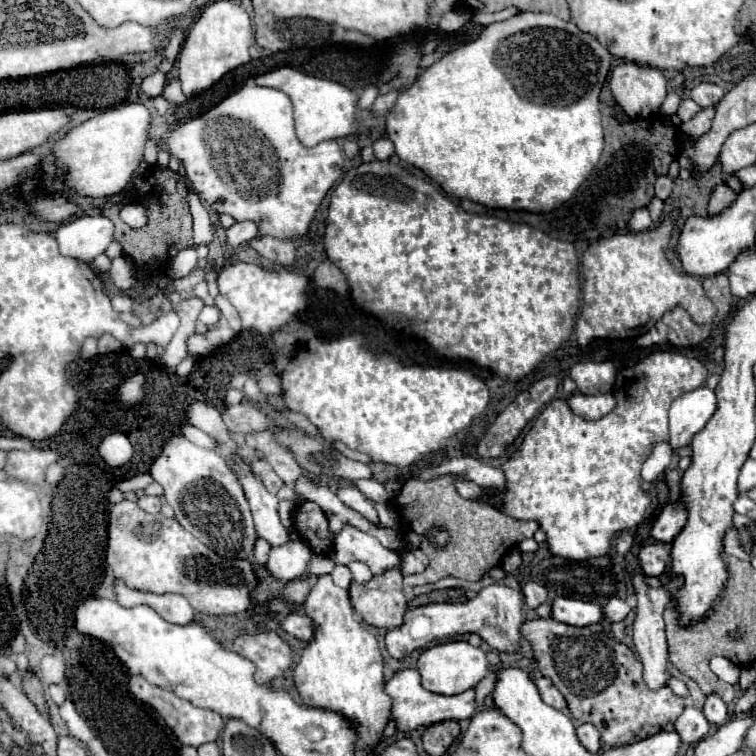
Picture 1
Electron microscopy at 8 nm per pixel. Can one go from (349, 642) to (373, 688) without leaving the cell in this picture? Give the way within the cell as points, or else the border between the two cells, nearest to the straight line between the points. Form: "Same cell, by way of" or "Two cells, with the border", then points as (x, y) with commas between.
Same cell, by way of (361, 667)

